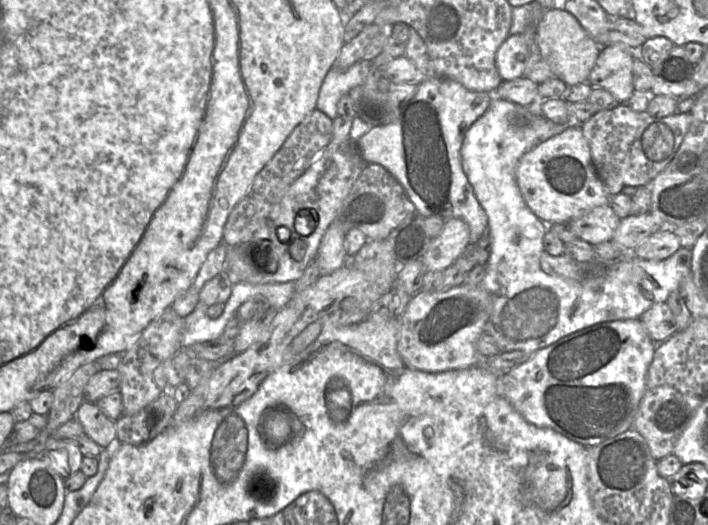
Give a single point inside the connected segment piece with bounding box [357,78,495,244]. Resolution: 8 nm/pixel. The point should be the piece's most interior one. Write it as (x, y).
(422, 149)

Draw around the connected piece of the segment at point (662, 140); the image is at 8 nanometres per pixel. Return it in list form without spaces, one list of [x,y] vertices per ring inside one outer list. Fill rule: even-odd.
[[[627,104],[596,112],[581,124],[594,167],[610,196],[626,186],[646,186],[674,158],[692,122],[690,113],[677,112],[655,118],[647,111],[633,111]]]

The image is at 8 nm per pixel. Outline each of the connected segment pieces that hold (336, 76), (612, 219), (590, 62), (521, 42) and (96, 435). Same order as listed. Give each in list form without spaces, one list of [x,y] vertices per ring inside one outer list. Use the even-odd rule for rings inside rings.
[[[362,60],[346,70],[338,70],[333,67],[323,80],[316,109],[331,119],[337,118],[338,101],[351,89],[365,84],[367,67],[368,63]]]
[[[607,204],[595,207],[569,223],[577,238],[595,246],[613,239],[620,220],[611,206]]]
[[[564,8],[547,9],[537,25],[536,39],[541,55],[554,77],[568,86],[588,81],[602,47],[584,30],[571,13]]]
[[[523,33],[509,35],[499,47],[495,64],[503,81],[521,78],[529,57],[526,38]]]
[[[84,400],[76,412],[76,417],[85,434],[103,449],[116,438],[115,421],[108,418],[96,403]]]

